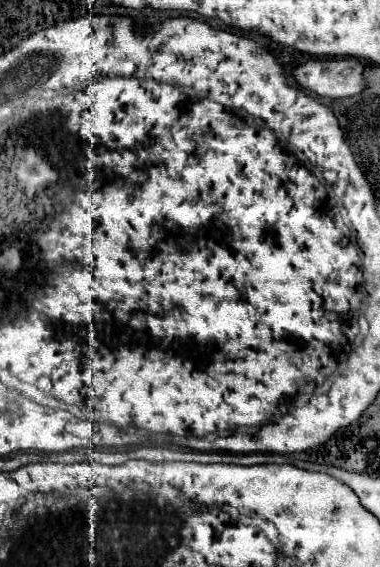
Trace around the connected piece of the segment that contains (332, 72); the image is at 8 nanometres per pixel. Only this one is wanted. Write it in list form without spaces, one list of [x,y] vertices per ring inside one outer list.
[[[308,59],[292,71],[298,87],[320,97],[352,97],[364,91],[364,67],[356,59]]]

